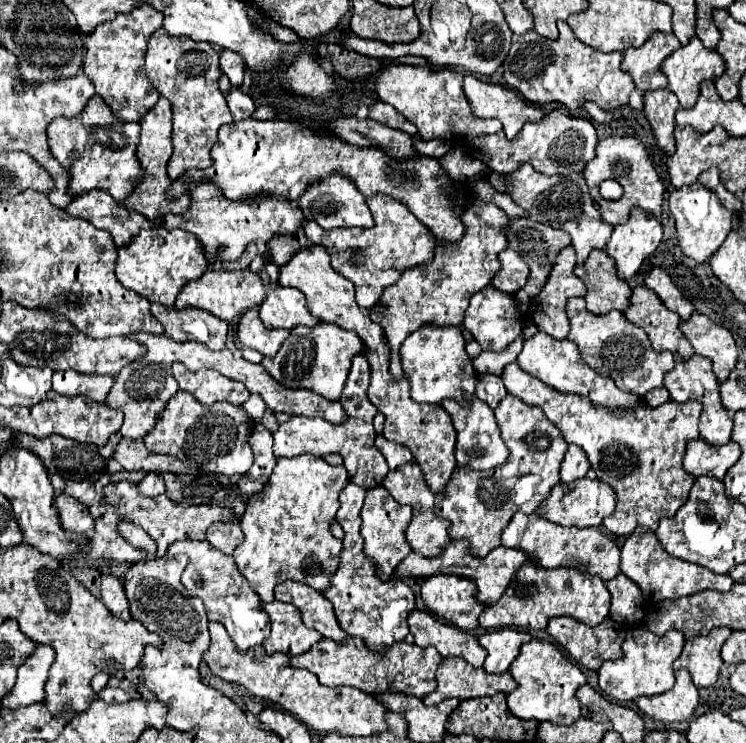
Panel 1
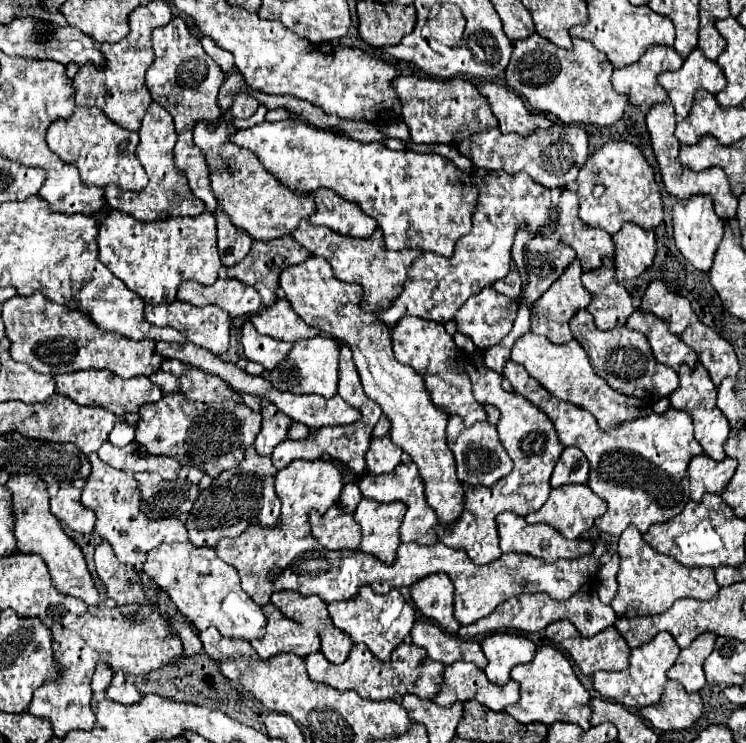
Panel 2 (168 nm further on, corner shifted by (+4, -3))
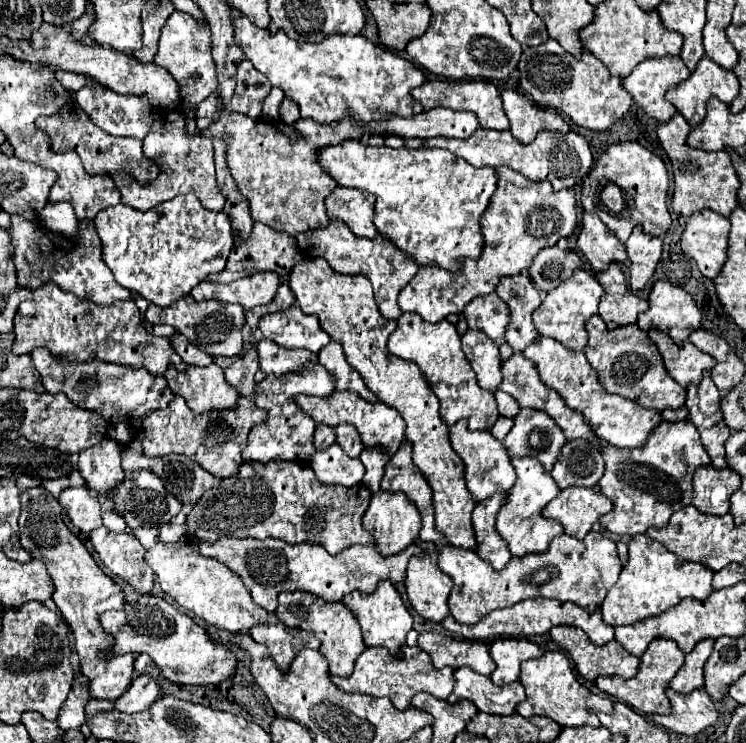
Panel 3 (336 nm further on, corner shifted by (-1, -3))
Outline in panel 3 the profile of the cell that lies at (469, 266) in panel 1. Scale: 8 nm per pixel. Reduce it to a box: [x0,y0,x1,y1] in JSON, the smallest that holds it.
[400,168,578,322]

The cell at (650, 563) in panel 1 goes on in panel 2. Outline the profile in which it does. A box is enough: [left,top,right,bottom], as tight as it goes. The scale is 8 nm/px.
[611,528,721,618]

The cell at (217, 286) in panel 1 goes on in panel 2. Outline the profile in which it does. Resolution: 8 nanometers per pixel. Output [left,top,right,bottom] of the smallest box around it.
[177,278,263,318]

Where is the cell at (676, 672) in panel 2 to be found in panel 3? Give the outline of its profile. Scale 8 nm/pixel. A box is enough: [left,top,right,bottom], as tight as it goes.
[670,638,714,694]

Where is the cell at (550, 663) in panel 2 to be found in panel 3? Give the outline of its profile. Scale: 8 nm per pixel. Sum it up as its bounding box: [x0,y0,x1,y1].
[516,652,612,726]

